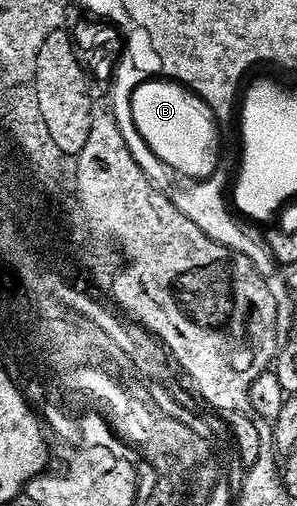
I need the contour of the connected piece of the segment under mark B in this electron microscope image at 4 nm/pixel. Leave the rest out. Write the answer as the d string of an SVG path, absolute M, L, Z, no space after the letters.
M151 77L138 83L131 95L131 117L138 135L148 143L148 148L163 165L191 171L193 174L213 174L216 153L221 153L217 145L214 110L195 91L178 83L175 79Z

